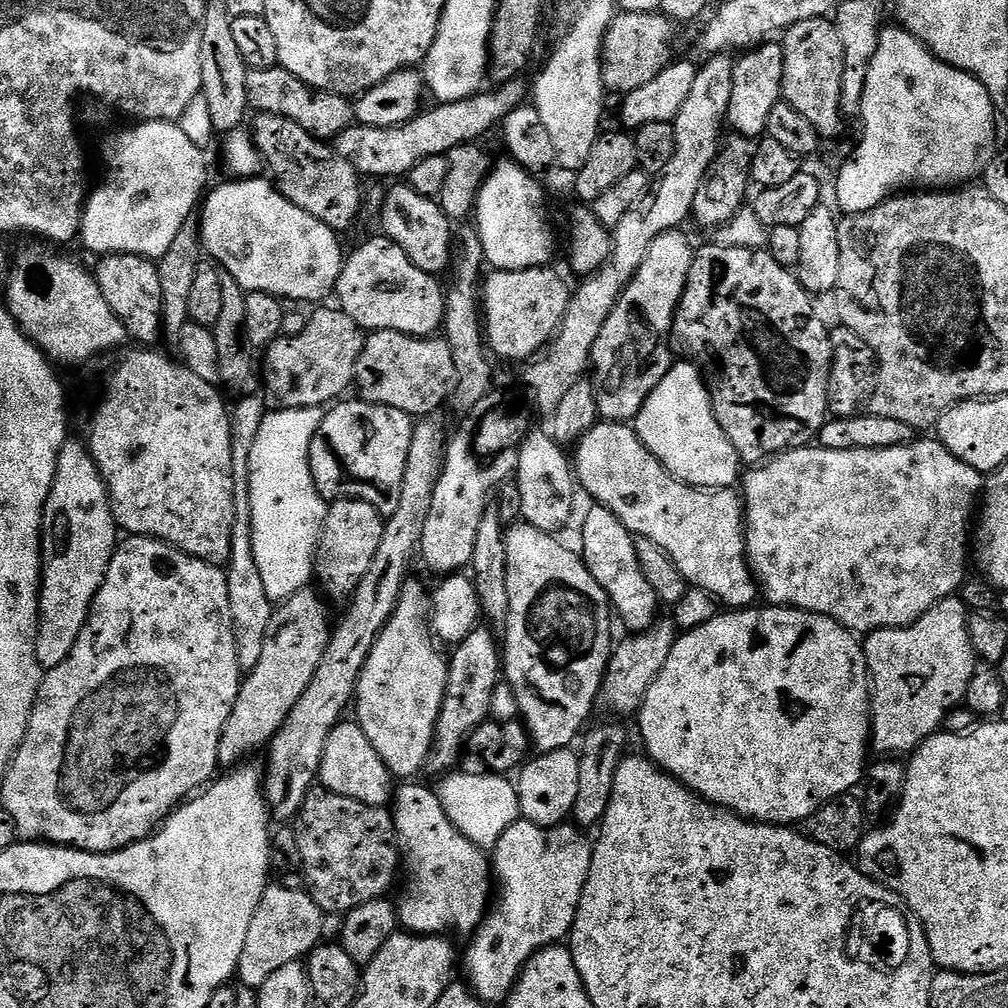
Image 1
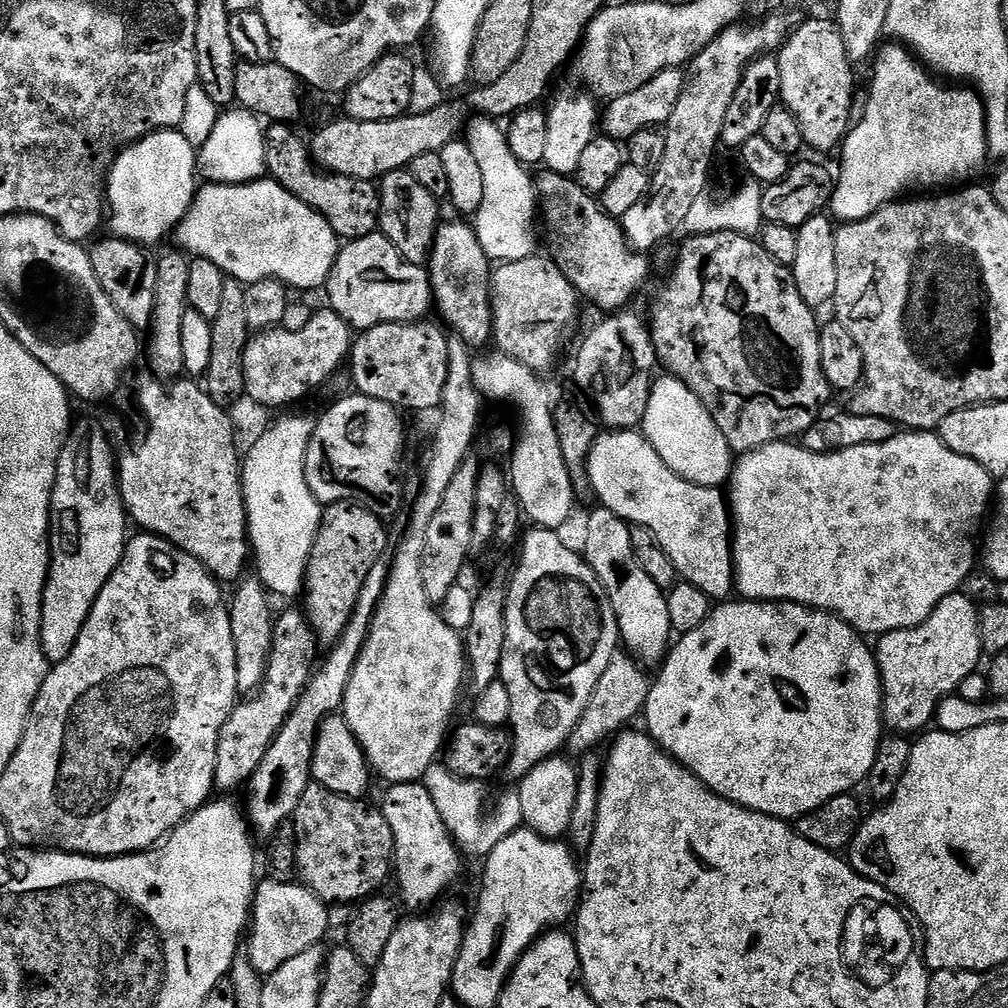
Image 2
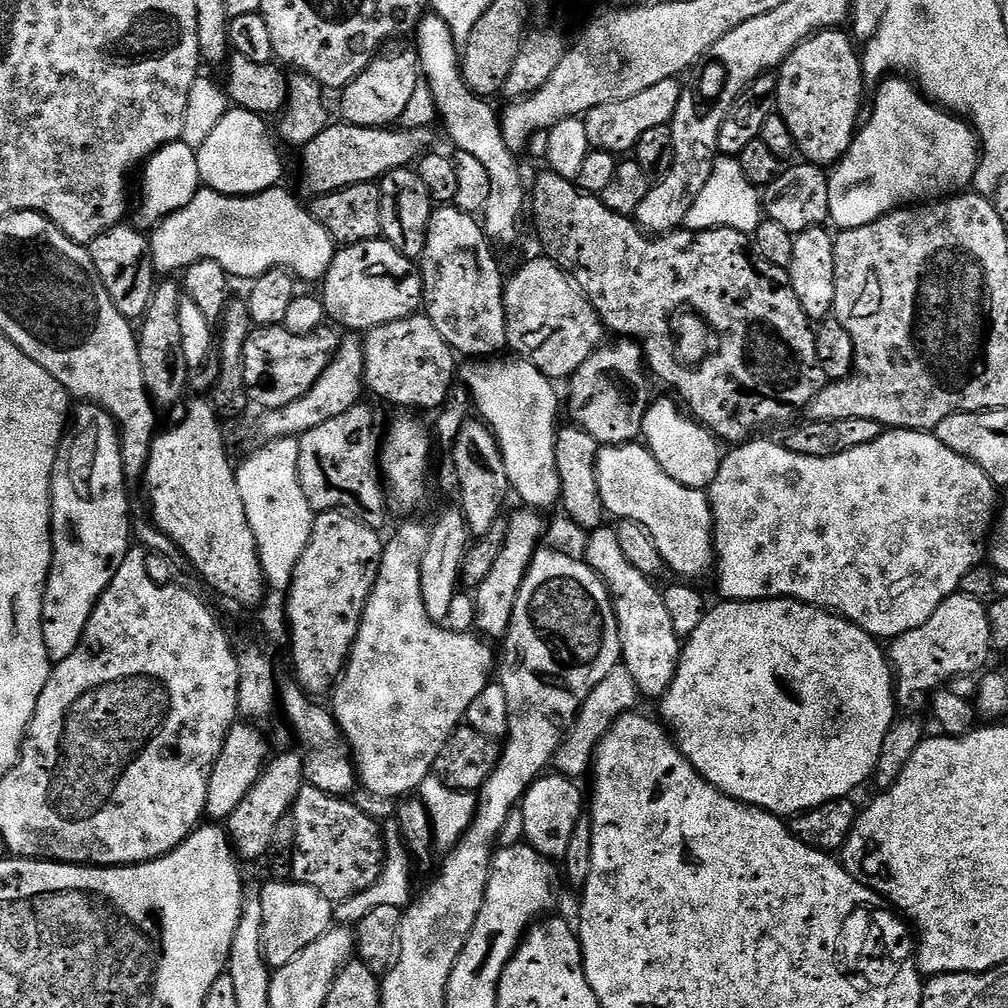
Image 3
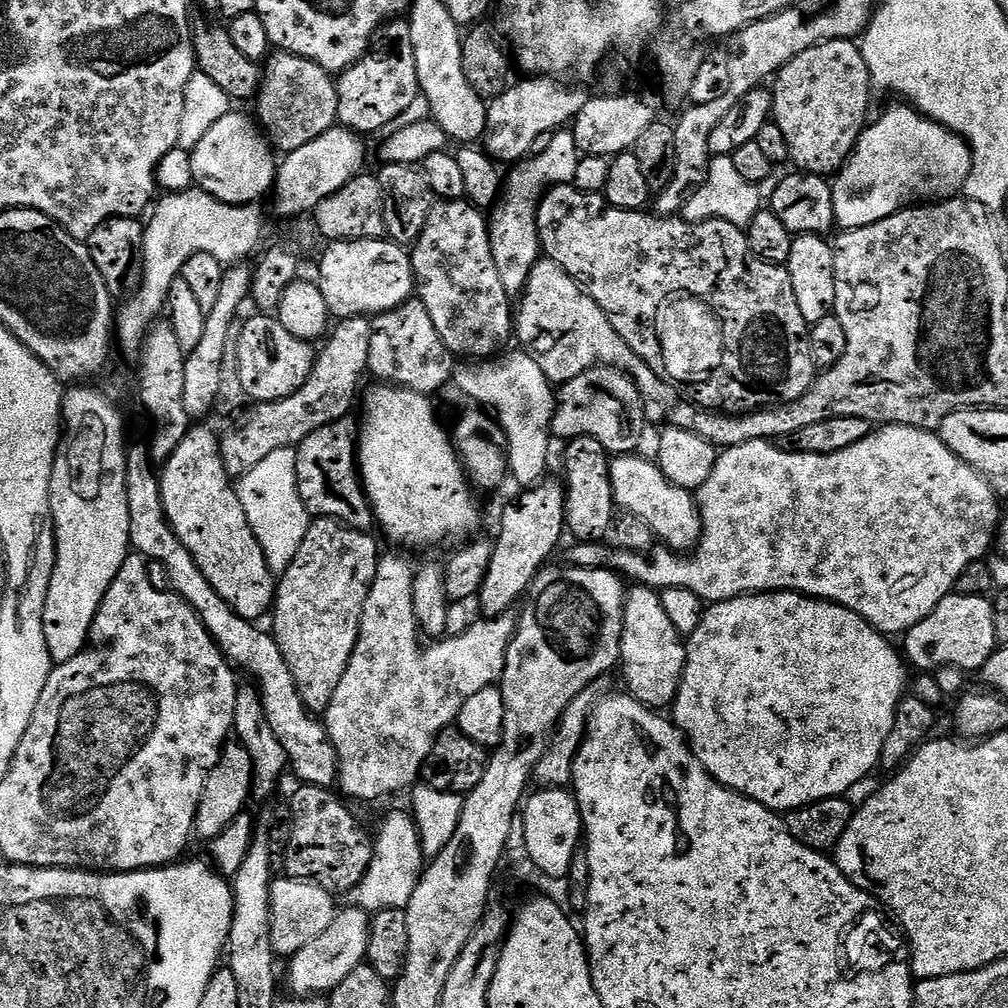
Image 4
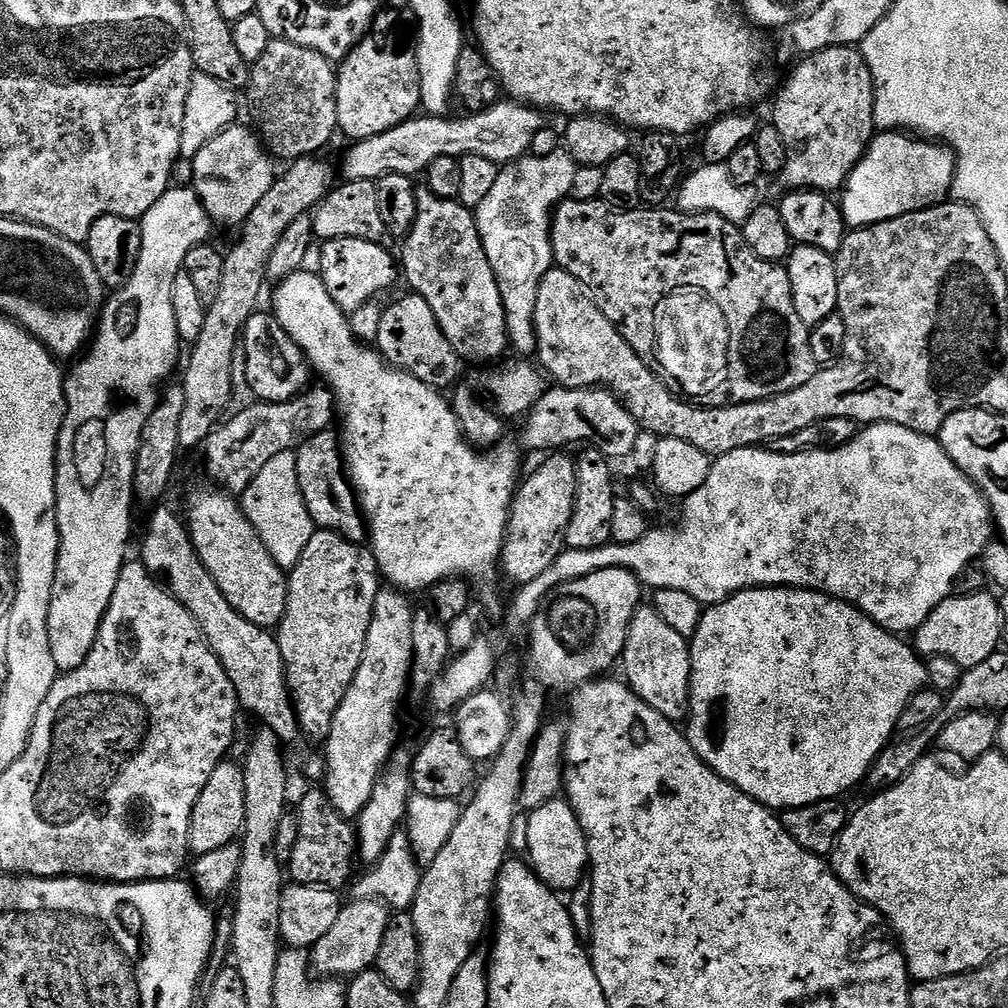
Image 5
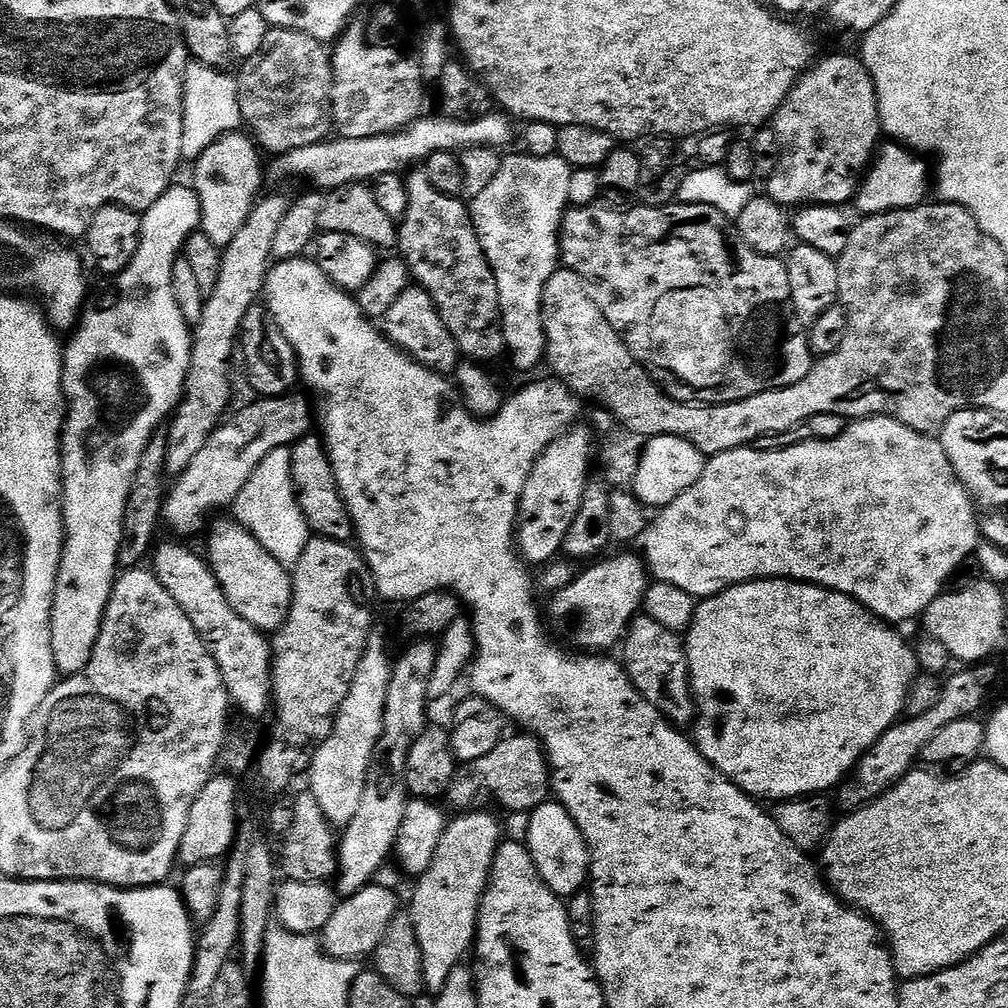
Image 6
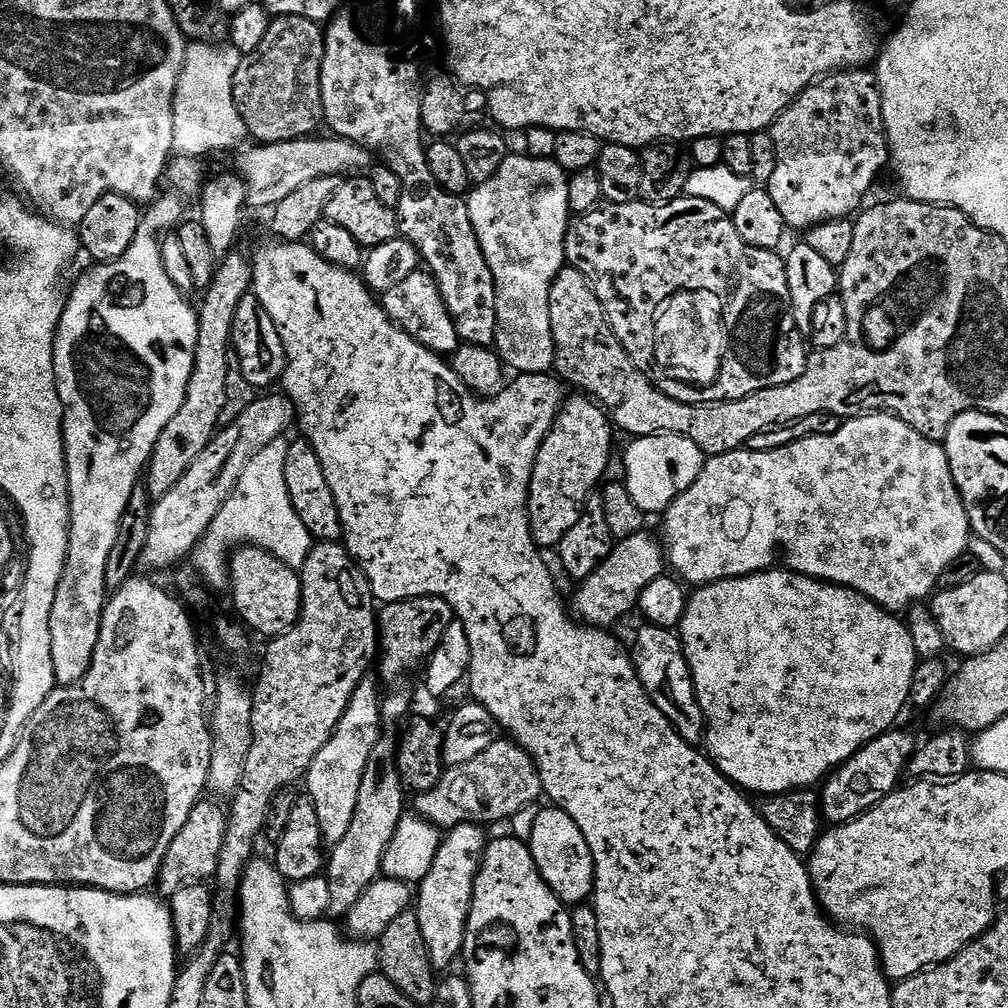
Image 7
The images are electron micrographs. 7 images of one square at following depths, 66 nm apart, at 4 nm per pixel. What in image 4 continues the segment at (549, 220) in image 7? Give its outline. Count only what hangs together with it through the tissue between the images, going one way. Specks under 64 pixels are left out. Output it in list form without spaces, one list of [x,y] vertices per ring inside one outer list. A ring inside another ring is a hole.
[[[557,130],[552,133],[552,141],[547,150],[519,161],[509,176],[507,173],[499,201],[490,212],[488,233],[494,254],[494,266],[498,266],[498,278],[502,278],[502,286],[506,286],[509,297],[519,297],[530,278],[532,268],[542,259],[536,221],[536,209],[540,207],[540,200],[548,189],[555,188],[558,184],[572,184],[581,155],[572,131]]]

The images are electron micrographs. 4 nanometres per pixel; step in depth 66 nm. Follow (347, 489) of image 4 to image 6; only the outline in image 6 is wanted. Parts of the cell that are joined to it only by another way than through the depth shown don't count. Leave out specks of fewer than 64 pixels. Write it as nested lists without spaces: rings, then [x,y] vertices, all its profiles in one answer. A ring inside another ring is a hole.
[[[309,434],[293,444],[291,449],[292,485],[296,487],[296,497],[309,529],[316,536],[324,536],[327,540],[352,544],[354,540],[352,519],[344,499],[340,497],[338,482],[334,478],[332,463],[328,461],[328,449],[324,447],[323,439],[319,435]]]

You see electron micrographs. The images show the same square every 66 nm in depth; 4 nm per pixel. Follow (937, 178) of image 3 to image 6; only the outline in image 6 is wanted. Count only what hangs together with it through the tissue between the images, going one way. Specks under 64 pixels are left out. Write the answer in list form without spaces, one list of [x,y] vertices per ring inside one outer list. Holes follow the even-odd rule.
[[[888,142],[877,151],[866,175],[856,190],[854,205],[861,217],[877,216],[894,210],[916,208],[930,196],[930,168],[923,164],[917,153],[895,143]]]

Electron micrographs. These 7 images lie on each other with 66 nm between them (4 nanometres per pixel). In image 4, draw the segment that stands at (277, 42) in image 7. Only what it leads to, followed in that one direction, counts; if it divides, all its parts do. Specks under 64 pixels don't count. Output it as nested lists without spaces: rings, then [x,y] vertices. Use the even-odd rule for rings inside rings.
[[[273,51],[262,68],[262,87],[254,101],[255,119],[277,153],[301,149],[314,138],[337,127],[338,90],[333,73],[298,54]]]

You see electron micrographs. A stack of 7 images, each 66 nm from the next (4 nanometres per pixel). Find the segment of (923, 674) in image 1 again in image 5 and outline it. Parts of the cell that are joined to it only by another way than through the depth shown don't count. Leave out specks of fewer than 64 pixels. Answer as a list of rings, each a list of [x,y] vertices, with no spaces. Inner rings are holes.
[[[985,590],[978,594],[970,594],[969,596],[957,596],[955,594],[946,597],[941,604],[930,614],[930,618],[926,618],[926,622],[922,622],[922,626],[916,629],[914,633],[914,647],[921,657],[931,658],[933,656],[945,656],[954,661],[955,664],[960,665],[961,669],[973,668],[978,666],[978,662],[986,662],[986,658],[990,658],[990,654],[994,654],[1001,647],[1000,639],[1002,639],[1002,633],[1000,630],[1000,601],[994,595],[991,596],[991,591]]]

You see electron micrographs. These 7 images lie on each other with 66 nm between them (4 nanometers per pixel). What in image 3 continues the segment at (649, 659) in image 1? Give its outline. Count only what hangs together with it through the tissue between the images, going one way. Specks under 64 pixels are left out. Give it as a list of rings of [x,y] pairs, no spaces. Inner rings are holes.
[[[623,663],[616,664],[614,670],[610,670],[610,674],[606,674],[606,678],[602,678],[602,682],[598,682],[598,686],[590,690],[575,722],[564,735],[564,740],[558,746],[556,753],[552,755],[555,771],[567,780],[579,781],[580,776],[587,777],[594,759],[594,749],[604,737],[605,732],[616,719],[633,711],[637,707],[636,703],[641,700],[642,695],[638,686],[635,685],[634,678],[630,676],[630,671],[624,667]]]

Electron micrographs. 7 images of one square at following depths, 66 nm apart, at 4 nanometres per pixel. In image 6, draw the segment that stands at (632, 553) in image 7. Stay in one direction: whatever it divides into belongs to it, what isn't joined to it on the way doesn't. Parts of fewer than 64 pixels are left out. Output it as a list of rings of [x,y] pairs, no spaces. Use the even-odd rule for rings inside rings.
[[[639,555],[612,556],[603,560],[596,562],[601,564],[588,566],[593,568],[585,572],[583,569],[570,586],[558,590],[551,597],[552,605],[546,608],[551,627],[556,627],[573,644],[573,649],[584,654],[607,653],[612,650],[608,648],[616,643],[617,647],[625,639],[632,621],[643,609],[644,595],[650,583],[650,573]]]

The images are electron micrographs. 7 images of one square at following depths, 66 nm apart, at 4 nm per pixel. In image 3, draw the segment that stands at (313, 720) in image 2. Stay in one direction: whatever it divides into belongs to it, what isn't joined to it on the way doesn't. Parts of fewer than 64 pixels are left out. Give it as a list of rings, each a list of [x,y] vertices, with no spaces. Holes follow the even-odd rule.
[[[299,751],[280,752],[265,763],[264,771],[254,782],[250,794],[242,798],[238,810],[230,814],[226,821],[226,831],[230,843],[239,859],[260,860],[272,851],[272,839],[276,837],[277,828],[285,823],[291,813],[292,804],[298,798],[298,790],[304,787],[304,757]]]

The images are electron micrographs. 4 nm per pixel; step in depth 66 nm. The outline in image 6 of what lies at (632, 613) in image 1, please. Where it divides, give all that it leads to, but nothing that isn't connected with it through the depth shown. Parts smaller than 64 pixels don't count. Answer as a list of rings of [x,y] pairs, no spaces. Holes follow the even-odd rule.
[[[637,615],[629,627],[622,644],[622,663],[632,684],[669,723],[679,728],[691,725],[697,715],[695,696],[689,678],[687,649],[683,639],[675,632],[654,622],[648,616]]]

